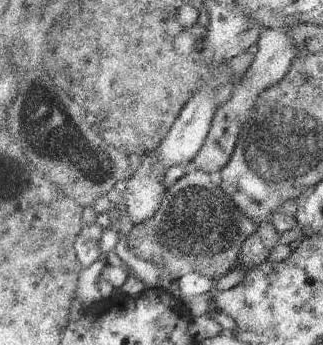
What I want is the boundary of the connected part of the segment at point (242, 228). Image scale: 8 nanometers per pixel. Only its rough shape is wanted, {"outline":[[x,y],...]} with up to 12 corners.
{"outline":[[191,167],[125,244],[217,280],[254,225],[211,173]]}

